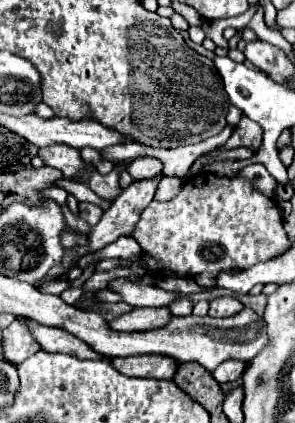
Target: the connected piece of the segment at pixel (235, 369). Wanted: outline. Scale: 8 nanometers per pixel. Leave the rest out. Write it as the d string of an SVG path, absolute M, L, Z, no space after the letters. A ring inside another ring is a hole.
M228 360L228 362L220 364L212 372L212 376L216 378L216 382L232 382L232 380L236 380L236 378L242 376L244 368L246 368L246 364L240 364L240 360Z

